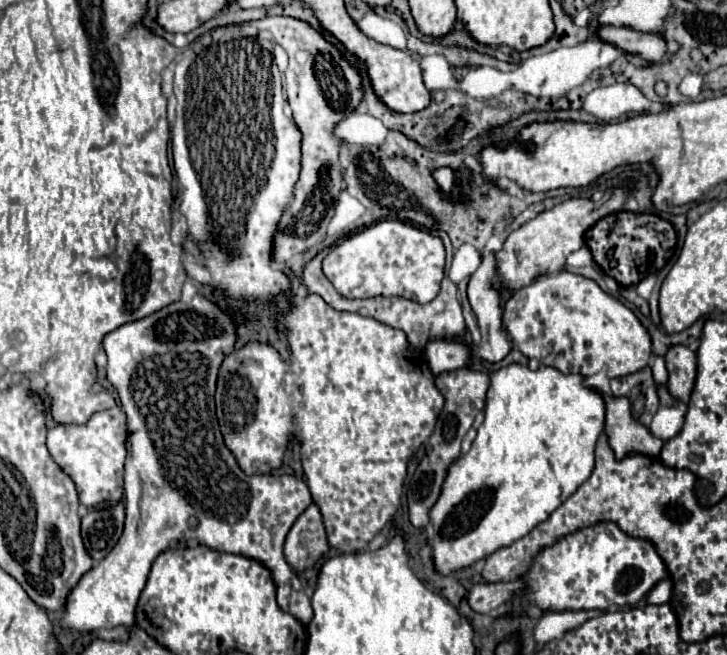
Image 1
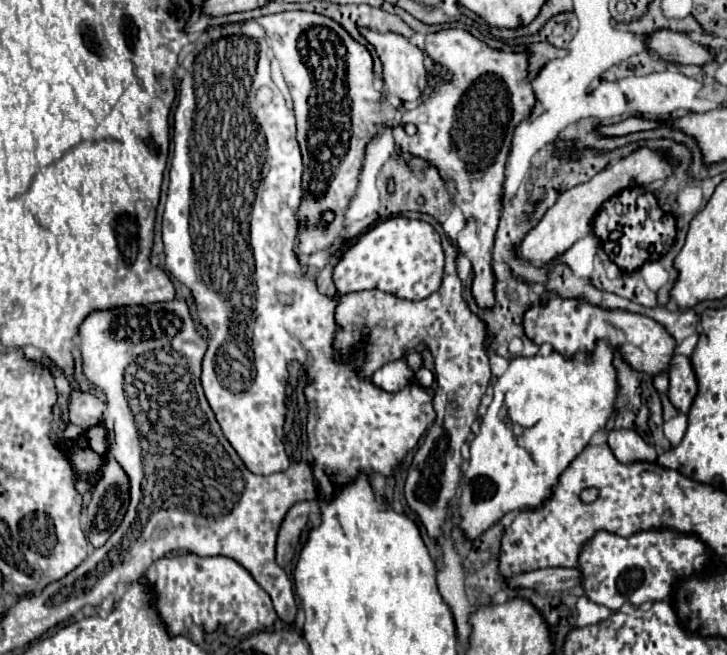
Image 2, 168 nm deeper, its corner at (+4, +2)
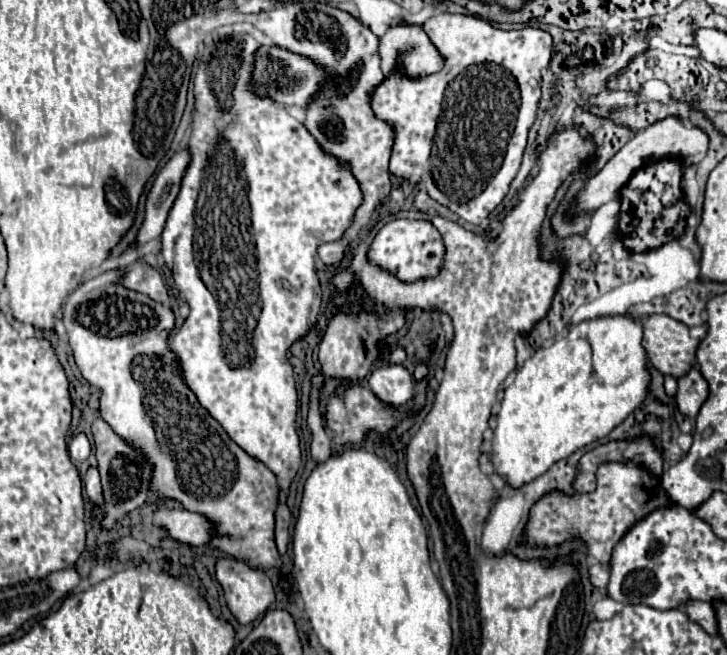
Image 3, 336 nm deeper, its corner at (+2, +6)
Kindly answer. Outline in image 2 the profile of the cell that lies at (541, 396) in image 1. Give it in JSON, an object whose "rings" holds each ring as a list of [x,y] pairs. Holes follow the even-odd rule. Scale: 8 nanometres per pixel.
{"rings":[[[598,339],[596,349],[582,359],[580,357],[566,359],[558,351],[550,355],[526,357],[526,361],[522,359],[524,357],[514,357],[510,361],[508,371],[502,377],[498,377],[498,381],[494,383],[494,399],[480,423],[480,435],[476,435],[474,443],[470,445],[470,463],[460,487],[456,513],[462,517],[460,527],[468,533],[472,541],[514,509],[540,507],[540,503],[548,499],[548,487],[556,483],[556,475],[560,475],[560,471],[564,471],[564,467],[568,467],[568,463],[572,463],[582,453],[590,437],[596,431],[604,429],[610,417],[612,419],[616,417],[618,373],[614,367],[614,353],[608,341]],[[512,423],[534,423],[534,425],[530,427],[514,425],[516,435],[512,435]]]}

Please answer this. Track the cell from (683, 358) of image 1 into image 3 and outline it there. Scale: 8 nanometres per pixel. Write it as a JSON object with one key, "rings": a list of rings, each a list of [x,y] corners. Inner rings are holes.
{"rings":[[[692,367],[682,379],[678,379],[678,393],[676,403],[682,415],[694,419],[702,407],[702,403],[708,397],[708,383],[698,371],[698,367]]]}

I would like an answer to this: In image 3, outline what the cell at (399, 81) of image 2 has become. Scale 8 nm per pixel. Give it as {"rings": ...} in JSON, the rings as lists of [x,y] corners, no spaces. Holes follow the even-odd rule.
{"rings":[[[390,27],[380,41],[380,59],[384,75],[390,75],[394,67],[410,79],[422,79],[442,69],[444,59],[430,43],[422,27]]]}

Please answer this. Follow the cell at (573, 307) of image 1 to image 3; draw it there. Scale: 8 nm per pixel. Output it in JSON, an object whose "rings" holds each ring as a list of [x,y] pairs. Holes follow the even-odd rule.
{"rings":[[[648,315],[642,327],[642,347],[646,349],[648,361],[662,375],[672,375],[676,379],[686,375],[700,343],[690,337],[688,327],[668,315]]]}

